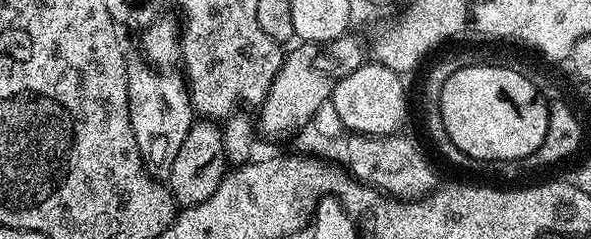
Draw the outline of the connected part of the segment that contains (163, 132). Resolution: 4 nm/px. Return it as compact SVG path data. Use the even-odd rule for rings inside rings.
M130 60L126 64L125 70L127 71L127 91L129 92L129 114L131 115L131 127L135 131L135 143L139 145L139 155L145 164L145 171L150 177L154 179L168 178L171 171L171 163L175 163L175 155L179 155L179 147L183 143L183 139L187 139L187 131L195 123L195 114L193 112L193 105L189 102L189 86L186 85L184 76L177 75L177 77L169 77L173 75L166 75L161 71L154 71L144 60L138 61Z

